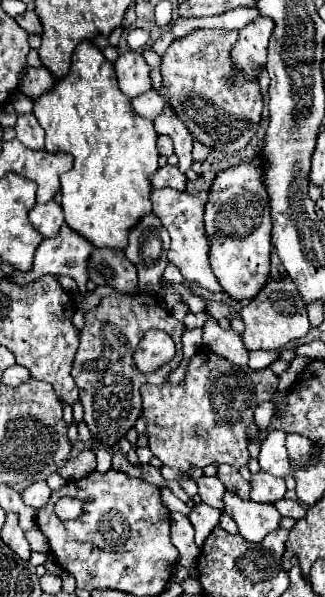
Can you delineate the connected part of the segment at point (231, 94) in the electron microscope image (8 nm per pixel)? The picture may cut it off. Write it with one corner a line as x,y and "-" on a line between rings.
195,29
187,37
175,39
161,63
163,85
179,119
197,141
223,153
235,153
253,139
263,109
259,83
243,83
243,79
237,83
233,77
235,67
229,51
235,41
237,31

